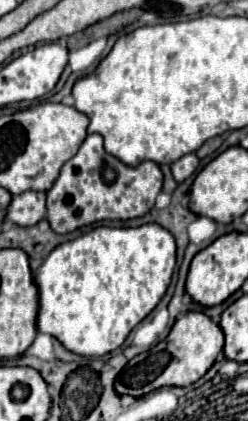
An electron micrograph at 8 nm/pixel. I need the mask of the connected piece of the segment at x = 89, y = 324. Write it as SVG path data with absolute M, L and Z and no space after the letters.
M158 223L140 227L98 227L72 241L58 245L34 271L40 309L38 331L56 337L68 351L84 357L100 357L118 349L130 331L160 303L176 267L176 241Z

